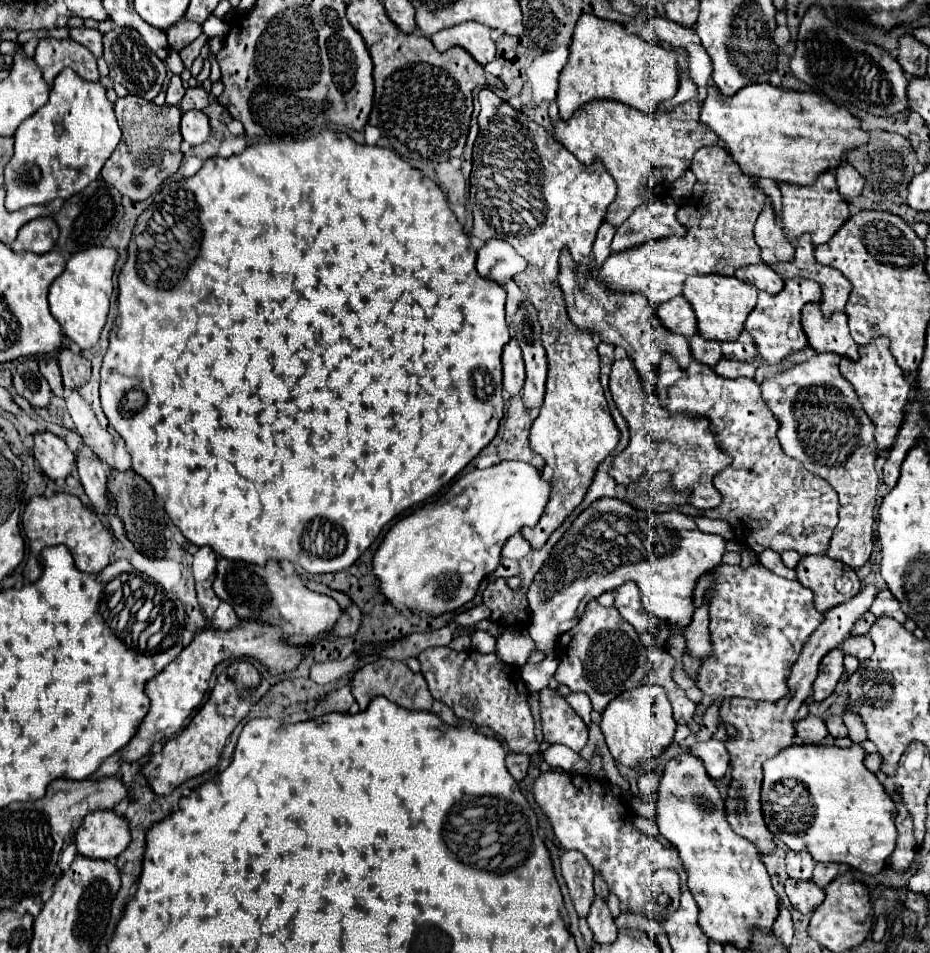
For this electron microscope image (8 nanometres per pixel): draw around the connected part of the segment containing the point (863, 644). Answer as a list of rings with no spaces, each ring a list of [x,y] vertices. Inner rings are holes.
[[[851,636],[847,638],[843,644],[841,644],[841,650],[845,654],[851,654],[855,656],[859,662],[867,660],[873,652],[873,644],[871,644],[871,638],[869,636]]]

